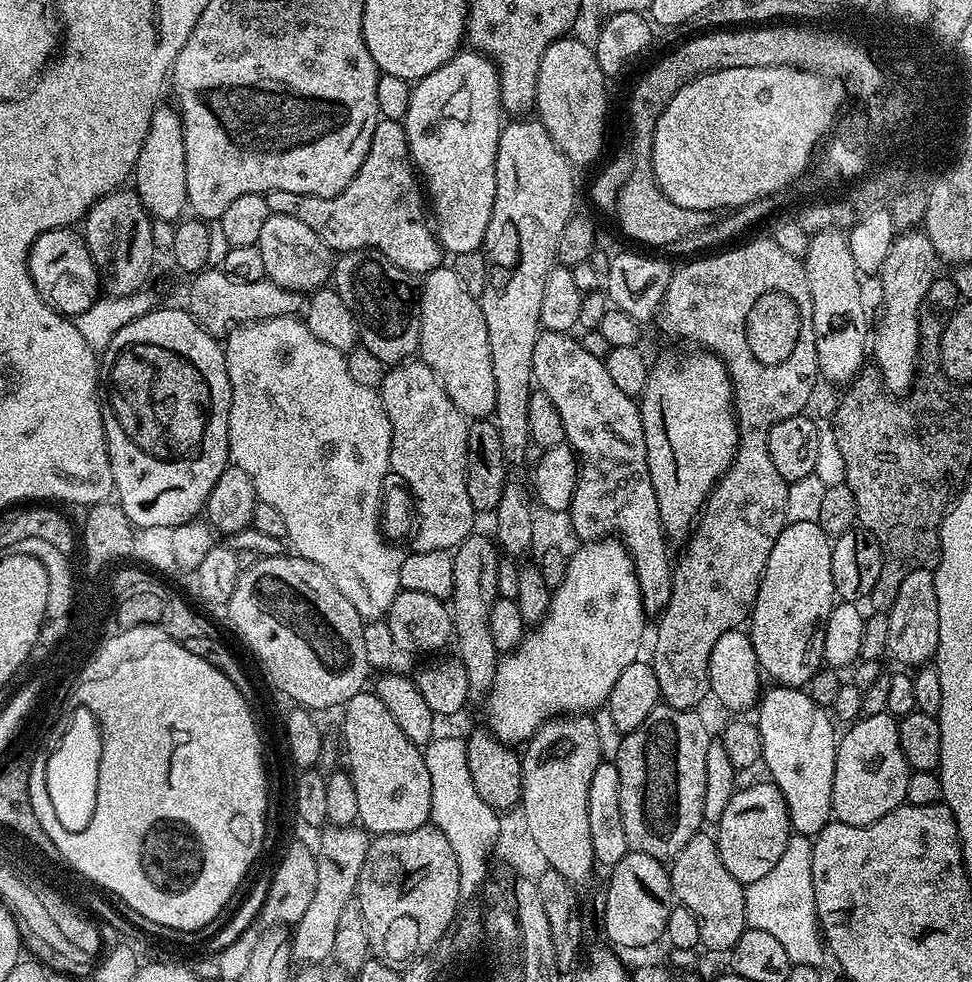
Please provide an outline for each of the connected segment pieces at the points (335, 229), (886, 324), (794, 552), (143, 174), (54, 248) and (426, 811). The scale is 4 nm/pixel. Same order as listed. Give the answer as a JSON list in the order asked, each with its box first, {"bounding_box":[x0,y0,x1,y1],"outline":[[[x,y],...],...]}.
[{"bounding_box":[266,120,442,274],"outline":[[[377,120],[370,150],[346,190],[330,198],[274,190],[267,193],[266,206],[271,214],[286,214],[286,218],[298,218],[298,222],[310,226],[333,253],[373,248],[386,254],[394,266],[413,274],[427,274],[441,267],[442,249],[429,217],[424,217],[426,196],[408,152],[401,121]]]},{"bounding_box":[870,230,941,394],"outline":[[[923,230],[903,231],[895,237],[886,254],[884,267],[878,273],[880,292],[884,295],[884,309],[880,312],[880,325],[875,325],[874,335],[870,340],[870,356],[876,359],[875,371],[880,373],[881,381],[887,391],[904,394],[911,389],[917,379],[916,360],[920,356],[920,303],[926,298],[926,290],[938,279],[936,267],[941,267],[940,254],[934,250],[928,233]]]},{"bounding_box":[750,521,838,689],"outline":[[[794,521],[785,524],[782,534],[778,534],[778,542],[774,542],[774,550],[770,550],[750,613],[750,635],[760,672],[777,685],[803,689],[822,668],[824,631],[838,600],[832,573],[832,546],[833,541],[817,521]]]},{"bounding_box":[134,107,188,222],"outline":[[[157,107],[150,118],[150,130],[146,130],[146,142],[138,154],[134,169],[134,191],[153,220],[166,219],[176,222],[185,215],[188,208],[186,194],[186,142],[180,121],[180,113],[175,107]]]},{"bounding_box":[28,227,102,318],"outline":[[[75,227],[46,230],[46,234],[38,237],[28,251],[28,269],[40,297],[56,312],[69,318],[90,310],[92,303],[101,295],[102,285],[96,263],[92,261],[83,235]]]},{"bounding_box":[343,690,432,836],"outline":[[[365,690],[354,694],[347,704],[343,705],[344,712],[344,748],[348,751],[346,771],[352,777],[354,791],[358,798],[359,823],[369,833],[376,836],[386,834],[406,834],[410,830],[418,830],[429,823],[432,815],[430,806],[430,774],[426,771],[426,762],[421,745],[410,742],[398,722],[390,715],[390,710],[382,706],[375,691]]]}]

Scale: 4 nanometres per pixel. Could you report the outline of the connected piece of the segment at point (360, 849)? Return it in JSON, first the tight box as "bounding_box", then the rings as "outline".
{"bounding_box":[291,826,370,965],"outline":[[[328,826],[319,833],[320,848],[316,852],[318,866],[318,882],[314,886],[314,899],[302,918],[291,929],[292,958],[297,965],[323,965],[334,950],[334,938],[338,934],[338,918],[348,904],[353,903],[358,878],[362,874],[362,862],[366,862],[366,854],[370,836],[363,827]]]}

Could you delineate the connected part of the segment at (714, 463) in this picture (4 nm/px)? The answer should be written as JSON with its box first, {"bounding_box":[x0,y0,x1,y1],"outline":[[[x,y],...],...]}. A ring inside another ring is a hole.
{"bounding_box":[638,350,740,541],"outline":[[[699,350],[693,356],[684,356],[677,364],[660,364],[651,369],[648,373],[648,381],[644,387],[643,394],[638,398],[640,406],[640,417],[642,418],[642,430],[646,434],[646,458],[650,466],[650,482],[654,486],[654,494],[658,498],[658,510],[662,518],[665,537],[669,541],[687,541],[693,527],[694,521],[699,517],[700,509],[708,501],[708,495],[716,487],[717,482],[724,476],[724,471],[732,465],[732,460],[736,456],[736,447],[740,445],[740,430],[736,426],[736,414],[734,411],[734,401],[732,399],[732,380],[728,376],[728,368],[720,360],[720,357],[708,350]]]}

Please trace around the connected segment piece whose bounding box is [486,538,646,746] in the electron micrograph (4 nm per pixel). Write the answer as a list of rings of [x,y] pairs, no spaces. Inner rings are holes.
[[[615,538],[590,540],[581,543],[579,546],[581,548],[576,553],[573,554],[572,552],[567,557],[568,565],[566,566],[565,578],[562,579],[561,584],[552,592],[552,600],[548,604],[546,615],[542,617],[539,624],[535,625],[525,635],[515,651],[511,654],[501,655],[496,665],[492,689],[488,691],[486,697],[486,705],[488,704],[488,724],[486,724],[486,728],[496,739],[501,740],[502,743],[509,746],[520,746],[531,740],[532,735],[547,720],[560,718],[565,714],[592,714],[596,709],[605,707],[608,703],[610,690],[614,686],[614,682],[618,682],[618,678],[622,675],[622,670],[626,670],[626,666],[633,664],[641,655],[640,643],[644,640],[644,620],[646,621],[646,613],[644,611],[640,587],[638,586],[638,578],[634,570],[634,562],[630,558],[626,546]]]

